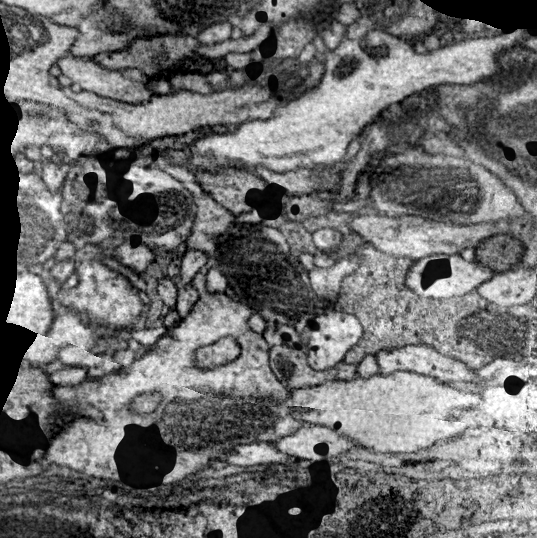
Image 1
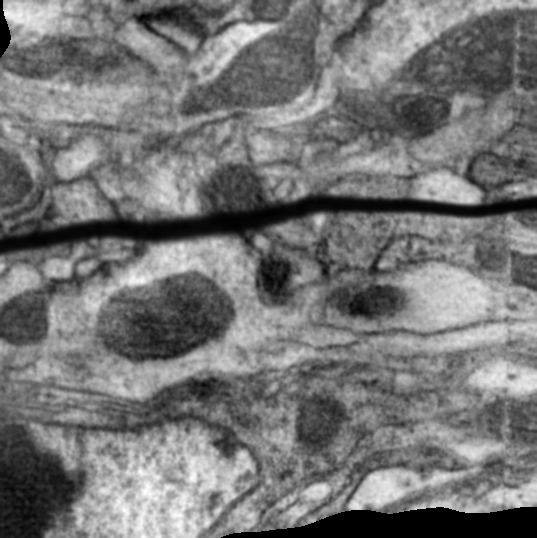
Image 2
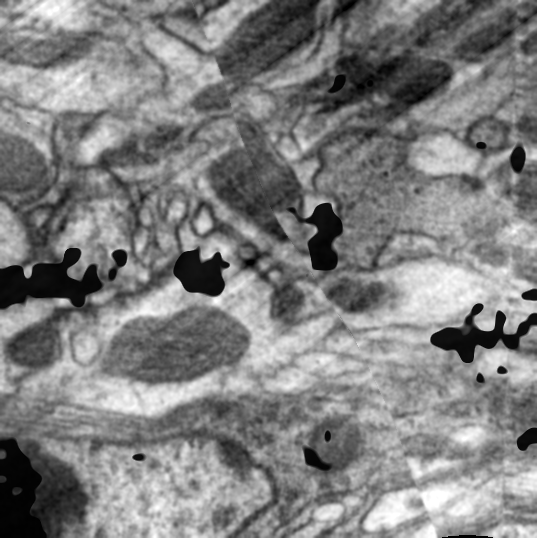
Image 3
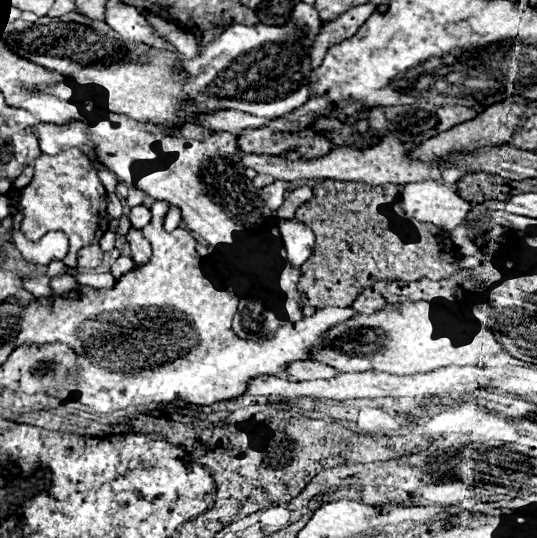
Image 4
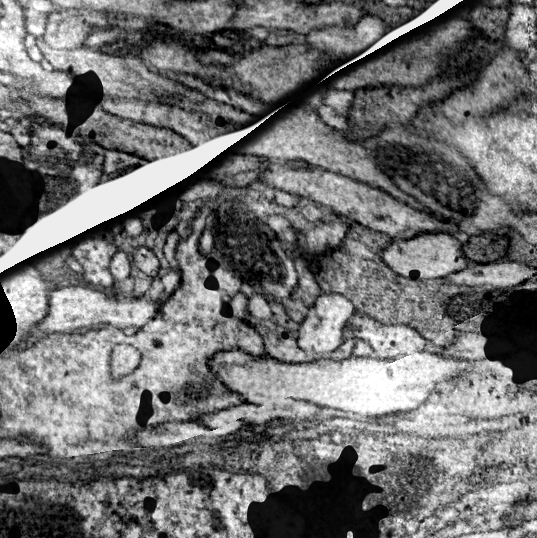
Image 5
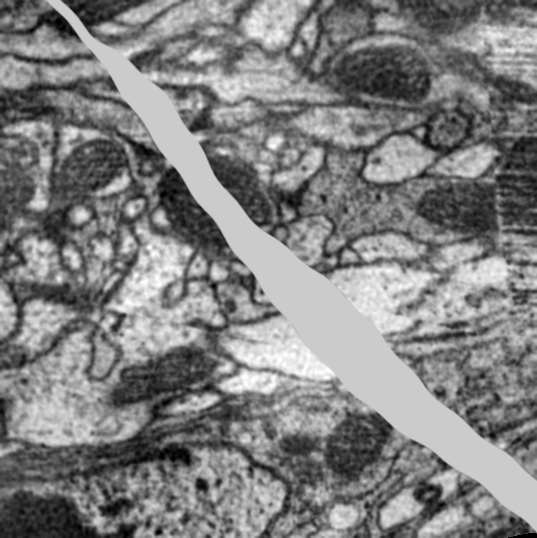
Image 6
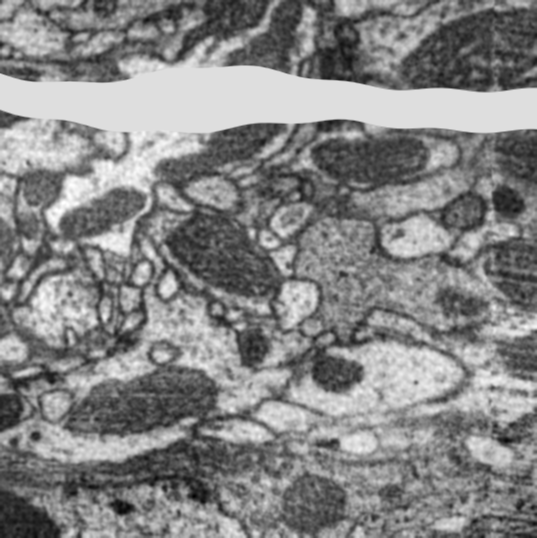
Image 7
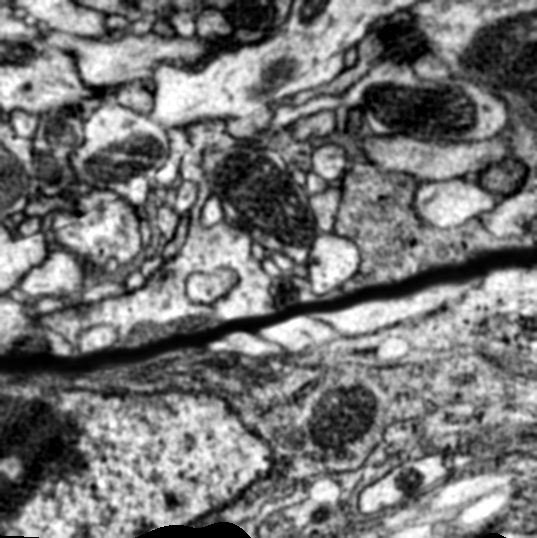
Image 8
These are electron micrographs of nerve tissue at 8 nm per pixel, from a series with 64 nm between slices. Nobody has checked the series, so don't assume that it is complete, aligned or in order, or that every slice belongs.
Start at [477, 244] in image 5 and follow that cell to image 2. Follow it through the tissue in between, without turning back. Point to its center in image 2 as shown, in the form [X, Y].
[486, 169]

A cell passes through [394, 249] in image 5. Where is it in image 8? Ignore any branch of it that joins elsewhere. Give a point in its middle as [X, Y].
[443, 204]

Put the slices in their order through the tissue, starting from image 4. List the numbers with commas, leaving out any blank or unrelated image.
4, 2, 3, 7, 8, 1, 6, 5

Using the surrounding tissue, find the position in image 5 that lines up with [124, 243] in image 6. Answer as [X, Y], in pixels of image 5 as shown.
[169, 265]

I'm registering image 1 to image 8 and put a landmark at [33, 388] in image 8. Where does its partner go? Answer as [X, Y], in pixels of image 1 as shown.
[70, 508]

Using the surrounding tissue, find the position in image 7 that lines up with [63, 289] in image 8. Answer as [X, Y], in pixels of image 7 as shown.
[25, 361]

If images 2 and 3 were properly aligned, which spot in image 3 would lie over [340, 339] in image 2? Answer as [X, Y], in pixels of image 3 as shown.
[354, 365]

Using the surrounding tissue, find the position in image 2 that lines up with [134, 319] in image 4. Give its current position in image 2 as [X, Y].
[160, 296]

